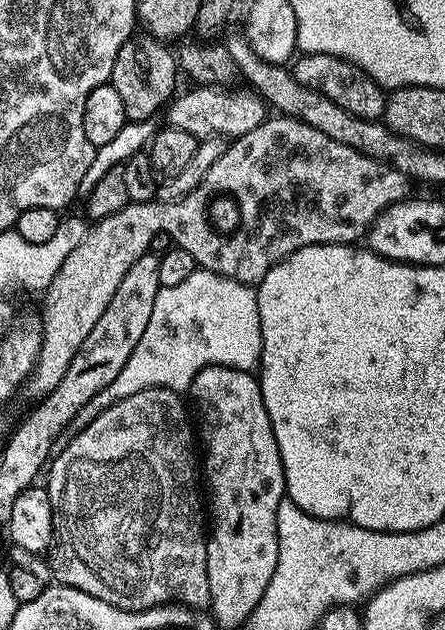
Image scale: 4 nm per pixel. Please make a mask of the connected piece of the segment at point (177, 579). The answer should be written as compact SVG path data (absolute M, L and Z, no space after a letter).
M143 389L118 403L114 403L98 419L90 422L77 437L70 439L66 451L57 458L51 459L47 470L46 488L54 527L52 528L53 546L50 550L52 576L61 585L69 585L78 591L86 591L86 595L94 595L94 599L102 599L115 609L129 609L135 613L143 613L145 609L153 609L159 605L183 603L188 607L204 607L210 599L210 579L206 575L206 559L208 558L208 542L206 540L206 517L200 514L200 493L196 490L198 481L198 449L192 446L194 441L194 425L188 422L188 413L184 410L185 398L172 389Z

